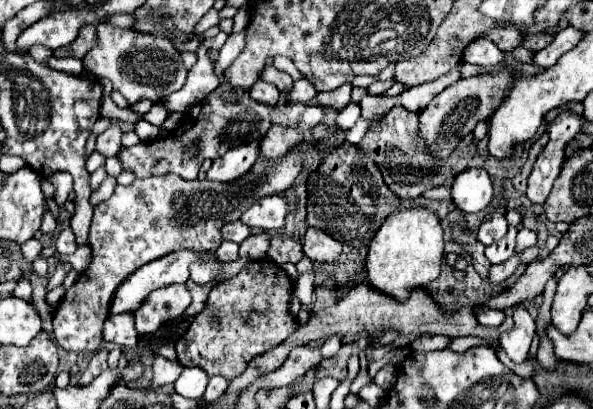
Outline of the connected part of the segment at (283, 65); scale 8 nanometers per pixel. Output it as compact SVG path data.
M275 56L273 58L273 66L278 70L283 70L287 72L290 76L293 76L293 80L301 80L303 74L297 70L293 62L284 56Z

